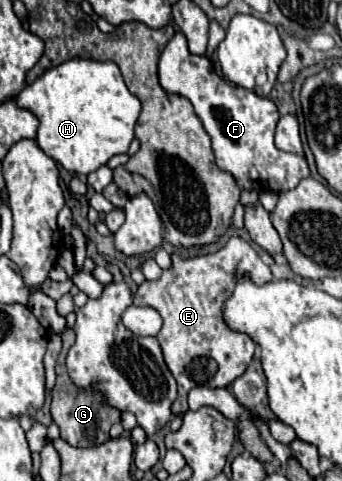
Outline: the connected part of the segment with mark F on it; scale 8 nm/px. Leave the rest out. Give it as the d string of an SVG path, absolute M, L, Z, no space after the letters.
M175 33L159 57L159 83L167 93L183 95L191 101L213 141L217 167L231 173L241 189L281 193L297 187L301 177L309 177L309 165L303 155L279 151L275 147L273 135L279 119L277 105L267 97L259 97L219 77L211 59L189 51L183 33Z

